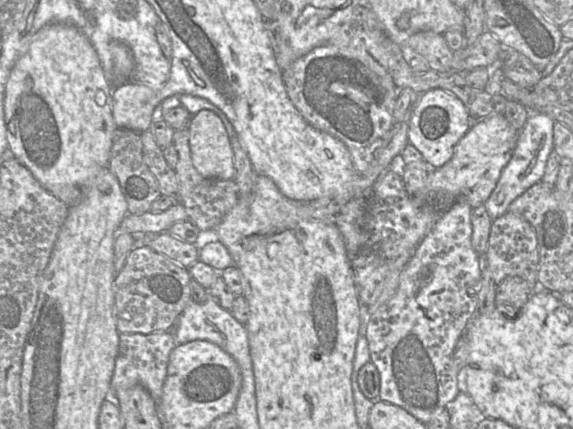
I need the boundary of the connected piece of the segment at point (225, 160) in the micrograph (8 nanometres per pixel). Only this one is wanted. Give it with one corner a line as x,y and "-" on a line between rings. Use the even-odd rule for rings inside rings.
202,109
191,116
188,133
192,163
198,173
205,178
234,180
232,145
220,117

